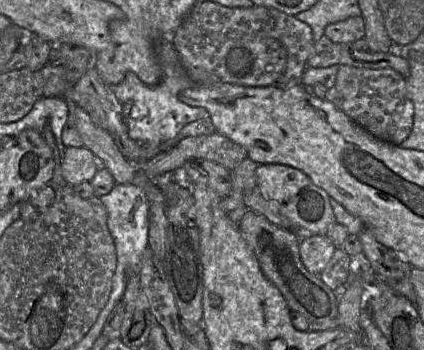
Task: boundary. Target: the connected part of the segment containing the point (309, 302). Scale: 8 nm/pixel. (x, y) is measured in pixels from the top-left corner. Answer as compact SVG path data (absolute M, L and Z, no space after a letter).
M248 209L239 227L254 252L264 276L272 282L284 297L289 309L303 315L309 322L310 331L325 331L340 327L336 292L331 290L319 275L310 273L300 256L300 236L293 230L281 228L263 214Z

